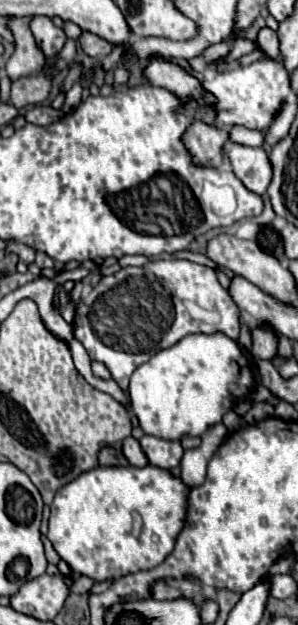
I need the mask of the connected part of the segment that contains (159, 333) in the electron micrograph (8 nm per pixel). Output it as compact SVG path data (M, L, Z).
M128 266L128 268L120 268L116 274L110 274L110 276L104 276L100 282L98 282L98 286L86 296L86 298L82 298L80 302L78 302L78 308L76 308L76 316L74 316L74 326L76 326L76 330L74 330L74 338L78 338L82 344L84 344L84 348L86 348L86 352L90 354L90 358L92 360L96 360L96 362L102 362L108 370L112 370L112 378L120 384L120 388L126 392L126 386L128 386L128 380L130 380L130 374L142 364L142 362L148 362L158 350L162 350L162 348L166 348L166 346L174 346L174 342L178 342L178 340L182 340L186 334L196 334L196 332L206 332L206 334L212 334L214 330L222 330L224 334L230 334L230 338L238 338L240 336L240 310L238 310L238 306L234 306L234 302L230 302L230 296L226 294L226 290L224 290L224 294L222 294L222 290L220 290L220 284L218 284L218 278L216 278L216 272L212 270L212 310L216 310L218 314L220 314L220 322L216 322L216 324L206 324L206 322L198 322L198 320L194 320L194 318L190 318L188 316L188 312L186 312L186 308L184 308L184 304L182 304L182 300L180 298L176 298L174 296L174 288L172 288L172 284L170 282L166 282L166 280L162 280L162 278L158 278L158 276L154 276L154 272L152 270L148 270L146 266L140 266L140 268L136 268L136 266Z

